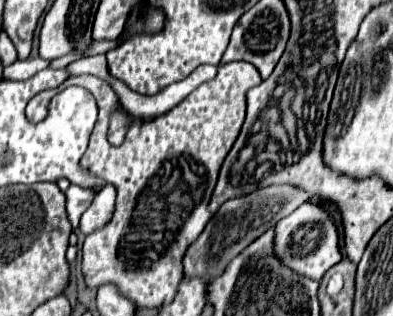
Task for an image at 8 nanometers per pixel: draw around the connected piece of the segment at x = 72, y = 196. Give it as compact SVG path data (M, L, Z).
M71 184L65 192L67 196L67 218L73 226L73 230L79 226L79 216L83 210L87 210L87 206L91 204L95 192L91 190L83 190L83 188L77 188L75 184Z

